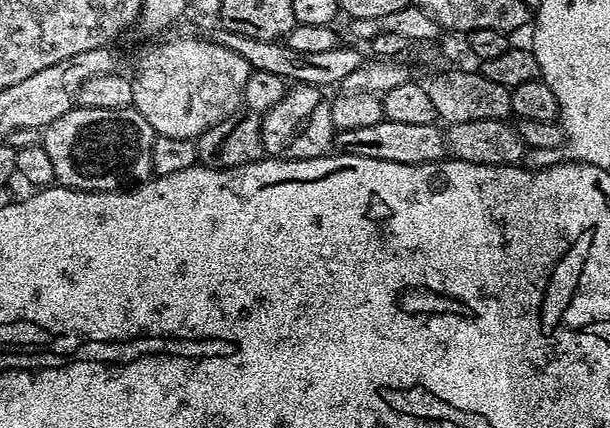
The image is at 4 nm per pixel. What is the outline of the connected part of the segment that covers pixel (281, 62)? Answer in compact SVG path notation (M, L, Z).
M222 28L216 30L216 34L213 34L213 41L237 52L237 56L244 58L251 65L252 70L273 72L273 76L281 76L291 84L320 88L338 87L345 80L345 76L349 76L349 72L353 72L365 61L364 55L359 55L353 47L346 46L346 44L337 45L329 52L296 52L283 40L278 42L253 40L253 36L241 36L237 32L229 32Z

